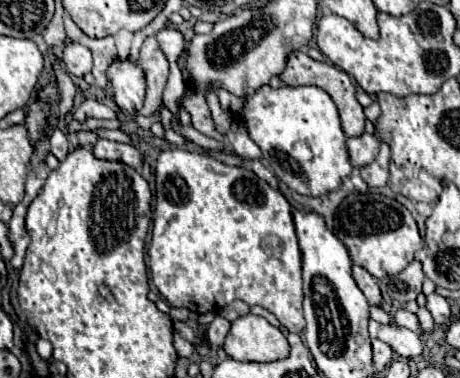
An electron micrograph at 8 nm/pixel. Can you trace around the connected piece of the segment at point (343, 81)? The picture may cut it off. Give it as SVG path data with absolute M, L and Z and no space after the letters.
M293 52L289 56L289 62L287 62L287 68L281 72L281 80L283 84L289 84L289 86L303 86L303 84L313 84L313 86L319 86L323 88L331 100L335 102L335 106L339 108L339 114L341 114L341 124L343 124L343 132L345 136L361 136L365 132L365 114L363 114L363 106L357 102L355 98L355 86L351 84L351 78L347 72L343 72L341 68L335 68L331 64L325 64L325 62L317 62L313 58L309 58L307 54L303 52Z

